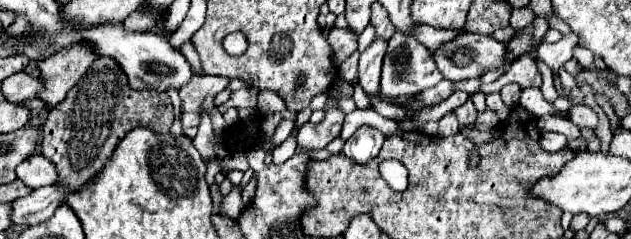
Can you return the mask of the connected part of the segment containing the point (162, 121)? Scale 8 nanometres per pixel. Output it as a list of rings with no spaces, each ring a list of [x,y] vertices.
[[[97,58],[83,78],[67,92],[67,98],[59,102],[47,116],[47,122],[43,124],[43,142],[41,150],[43,156],[49,158],[57,166],[59,184],[67,184],[69,188],[79,188],[87,180],[91,180],[103,166],[111,160],[117,144],[125,138],[129,130],[135,128],[149,128],[155,134],[167,134],[173,124],[173,106],[171,98],[165,92],[155,90],[133,90],[127,82],[127,74],[123,68],[115,62],[115,58]]]

